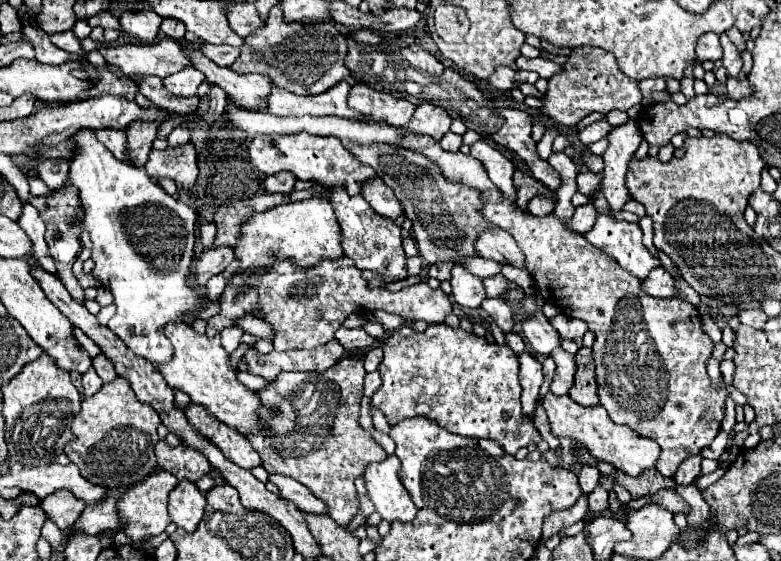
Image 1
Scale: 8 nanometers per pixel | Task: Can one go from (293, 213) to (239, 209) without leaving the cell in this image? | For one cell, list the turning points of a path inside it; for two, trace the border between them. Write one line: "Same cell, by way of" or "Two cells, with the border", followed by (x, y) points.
Two cells, with the border (233, 247), (235, 243), (238, 243), (242, 224), (250, 216), (266, 212), (266, 210), (271, 210), (288, 202)

